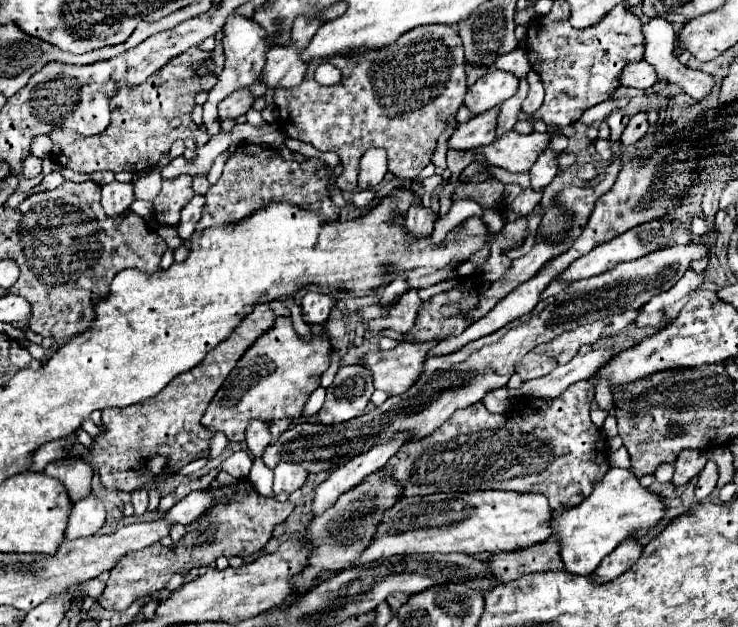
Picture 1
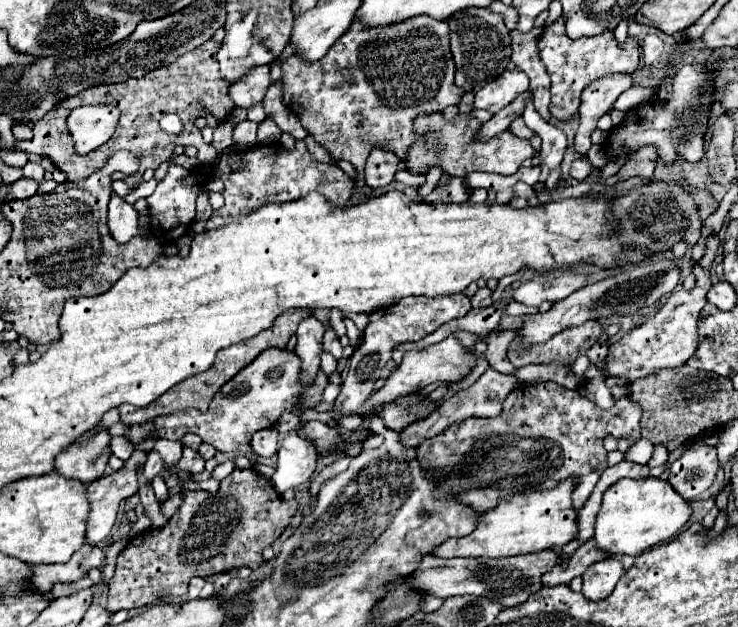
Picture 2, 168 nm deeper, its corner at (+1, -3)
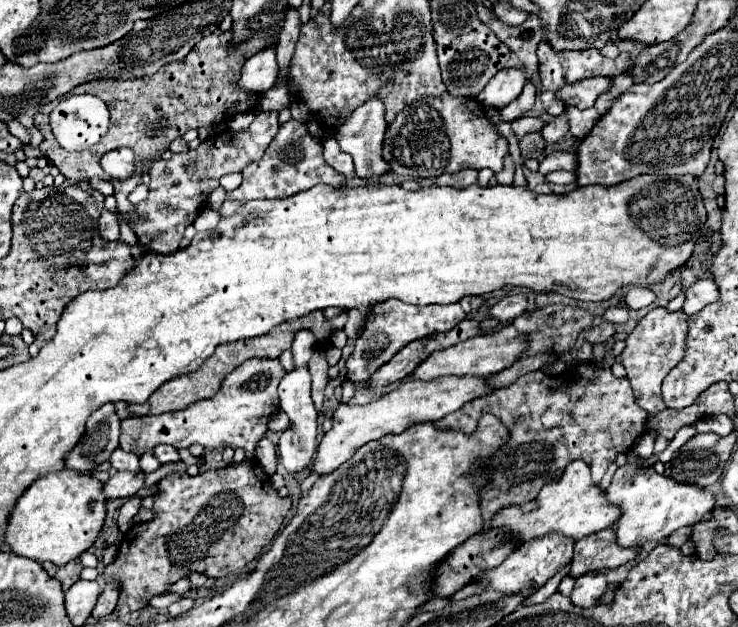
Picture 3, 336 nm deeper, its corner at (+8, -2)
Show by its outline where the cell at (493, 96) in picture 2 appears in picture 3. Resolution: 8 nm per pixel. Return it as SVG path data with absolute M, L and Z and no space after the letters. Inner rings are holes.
M516 67L502 69L488 81L484 91L480 91L476 95L476 99L484 107L502 109L504 105L508 105L510 101L514 101L522 93L522 87L526 85L526 81L528 79L522 69L516 69Z

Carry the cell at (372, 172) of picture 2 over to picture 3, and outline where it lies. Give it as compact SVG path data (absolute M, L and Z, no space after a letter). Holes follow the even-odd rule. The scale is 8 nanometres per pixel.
M376 97L372 101L366 101L364 105L360 105L350 121L346 121L346 125L342 125L342 129L336 135L336 141L340 145L340 149L344 153L350 153L354 157L354 165L356 165L356 175L364 181L378 181L382 179L388 171L390 165L388 161L384 161L382 157L382 139L386 133L386 121L384 121L384 107L382 101L378 101Z

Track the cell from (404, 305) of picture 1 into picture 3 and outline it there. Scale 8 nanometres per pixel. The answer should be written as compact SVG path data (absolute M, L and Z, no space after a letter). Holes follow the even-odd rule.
M390 299L390 301L378 303L368 313L368 317L366 317L366 325L364 325L362 335L356 339L354 353L346 359L346 369L348 369L346 377L348 377L348 381L352 381L352 383L366 383L380 365L384 365L394 353L398 353L410 341L428 337L432 333L450 331L464 317L466 317L466 313L462 311L460 303L450 303L450 305L424 305L424 307L406 305L404 301L398 301L398 299Z

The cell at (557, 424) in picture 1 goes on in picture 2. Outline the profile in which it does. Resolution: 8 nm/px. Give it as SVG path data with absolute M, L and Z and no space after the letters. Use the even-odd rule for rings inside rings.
M537 382L537 384L521 384L515 388L505 404L503 412L495 418L467 418L465 422L457 422L445 428L431 440L425 440L417 446L421 452L421 464L429 474L439 478L439 488L445 492L455 492L459 502L473 506L479 514L485 510L493 510L497 502L511 494L527 492L527 490L543 490L555 488L563 478L577 476L579 483L573 494L573 508L578 512L593 492L595 484L599 482L603 470L607 468L607 450L603 448L603 438L613 434L615 438L631 436L639 438L639 420L641 420L641 406L629 398L629 382L619 382L611 390L615 404L609 410L599 408L591 400L587 400L581 392L565 388L555 382Z

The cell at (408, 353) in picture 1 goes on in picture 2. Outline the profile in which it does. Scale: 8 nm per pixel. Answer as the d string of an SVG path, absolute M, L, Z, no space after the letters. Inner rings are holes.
M449 336L445 338L443 342L439 344L433 344L425 350L419 350L419 352L407 352L403 362L397 366L397 370L387 378L385 386L381 390L377 390L377 398L371 398L365 402L365 406L361 410L365 412L371 412L375 410L379 404L385 404L385 402L391 402L395 400L397 396L401 394L413 394L413 392L419 392L423 390L425 386L429 384L435 384L435 382L461 382L463 378L469 376L469 372L477 366L477 356L473 352L473 348L467 348L459 342L457 336Z

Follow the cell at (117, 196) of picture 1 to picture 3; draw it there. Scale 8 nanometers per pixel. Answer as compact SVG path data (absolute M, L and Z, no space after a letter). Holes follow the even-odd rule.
M104 209L102 215L100 215L100 235L106 239L106 241L118 241L120 239L120 213L114 209L114 211L108 211Z

